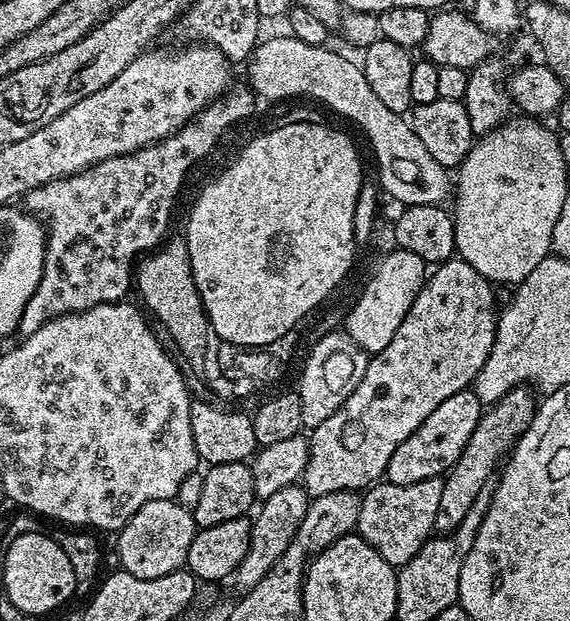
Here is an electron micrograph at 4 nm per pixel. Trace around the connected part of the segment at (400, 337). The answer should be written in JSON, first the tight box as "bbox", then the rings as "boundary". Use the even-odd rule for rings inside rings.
{"bbox":[302,256,498,498],"boundary":[[[453,256],[448,261],[439,263],[433,270],[436,271],[433,274],[431,271],[425,277],[424,287],[418,292],[414,304],[410,304],[410,312],[406,312],[406,320],[402,320],[402,324],[398,324],[398,332],[394,332],[394,340],[390,340],[390,344],[386,344],[386,348],[382,348],[382,352],[369,357],[366,373],[362,376],[362,381],[358,383],[358,388],[354,388],[354,392],[350,392],[348,399],[338,408],[338,412],[334,412],[334,416],[330,416],[330,420],[322,420],[322,424],[311,427],[308,438],[308,459],[302,485],[312,498],[326,496],[326,492],[342,492],[343,490],[363,492],[369,486],[381,481],[387,475],[390,456],[394,456],[394,452],[398,452],[398,444],[402,444],[402,440],[410,437],[424,423],[426,416],[430,416],[430,412],[434,412],[434,408],[438,408],[438,404],[442,404],[442,400],[450,400],[450,396],[469,389],[475,383],[478,372],[482,372],[482,364],[486,364],[486,356],[490,356],[490,348],[494,344],[496,335],[498,305],[496,306],[496,294],[492,291],[495,290],[493,283],[487,282],[482,275],[474,272],[474,268],[470,268],[470,264],[466,264],[459,256]]]}

